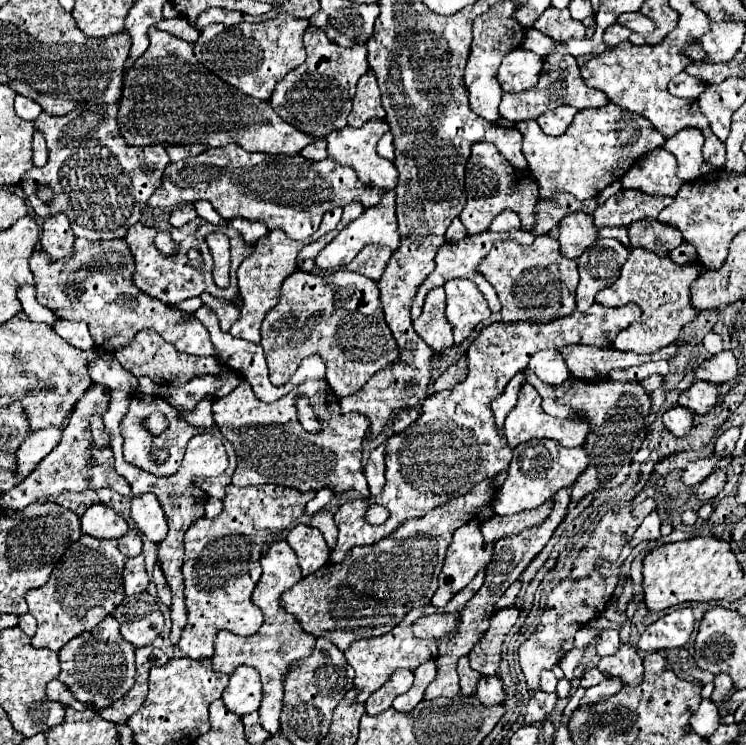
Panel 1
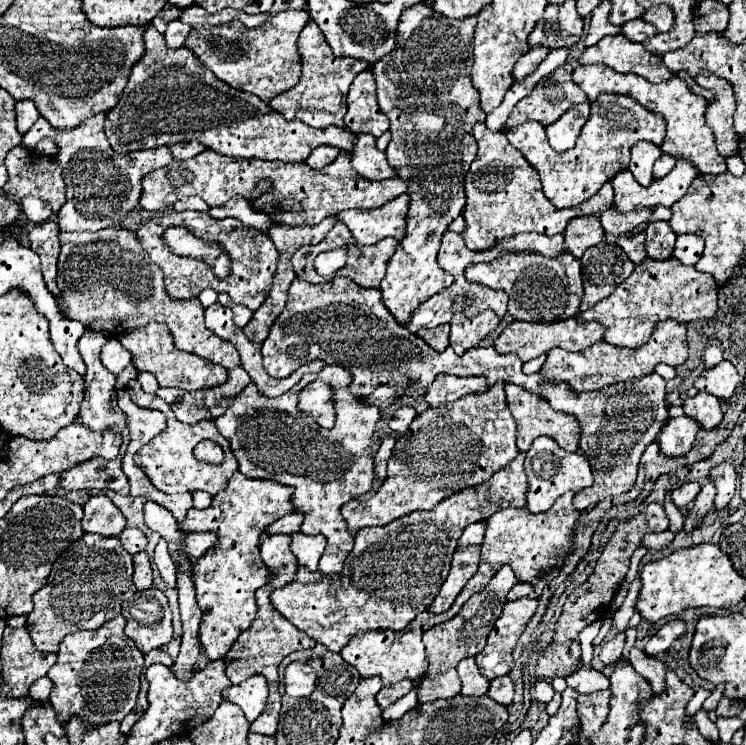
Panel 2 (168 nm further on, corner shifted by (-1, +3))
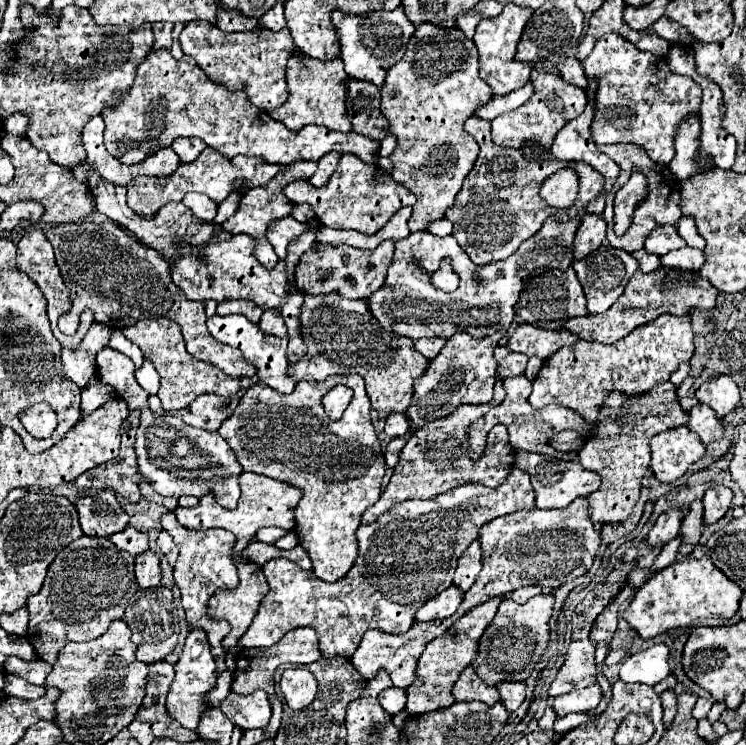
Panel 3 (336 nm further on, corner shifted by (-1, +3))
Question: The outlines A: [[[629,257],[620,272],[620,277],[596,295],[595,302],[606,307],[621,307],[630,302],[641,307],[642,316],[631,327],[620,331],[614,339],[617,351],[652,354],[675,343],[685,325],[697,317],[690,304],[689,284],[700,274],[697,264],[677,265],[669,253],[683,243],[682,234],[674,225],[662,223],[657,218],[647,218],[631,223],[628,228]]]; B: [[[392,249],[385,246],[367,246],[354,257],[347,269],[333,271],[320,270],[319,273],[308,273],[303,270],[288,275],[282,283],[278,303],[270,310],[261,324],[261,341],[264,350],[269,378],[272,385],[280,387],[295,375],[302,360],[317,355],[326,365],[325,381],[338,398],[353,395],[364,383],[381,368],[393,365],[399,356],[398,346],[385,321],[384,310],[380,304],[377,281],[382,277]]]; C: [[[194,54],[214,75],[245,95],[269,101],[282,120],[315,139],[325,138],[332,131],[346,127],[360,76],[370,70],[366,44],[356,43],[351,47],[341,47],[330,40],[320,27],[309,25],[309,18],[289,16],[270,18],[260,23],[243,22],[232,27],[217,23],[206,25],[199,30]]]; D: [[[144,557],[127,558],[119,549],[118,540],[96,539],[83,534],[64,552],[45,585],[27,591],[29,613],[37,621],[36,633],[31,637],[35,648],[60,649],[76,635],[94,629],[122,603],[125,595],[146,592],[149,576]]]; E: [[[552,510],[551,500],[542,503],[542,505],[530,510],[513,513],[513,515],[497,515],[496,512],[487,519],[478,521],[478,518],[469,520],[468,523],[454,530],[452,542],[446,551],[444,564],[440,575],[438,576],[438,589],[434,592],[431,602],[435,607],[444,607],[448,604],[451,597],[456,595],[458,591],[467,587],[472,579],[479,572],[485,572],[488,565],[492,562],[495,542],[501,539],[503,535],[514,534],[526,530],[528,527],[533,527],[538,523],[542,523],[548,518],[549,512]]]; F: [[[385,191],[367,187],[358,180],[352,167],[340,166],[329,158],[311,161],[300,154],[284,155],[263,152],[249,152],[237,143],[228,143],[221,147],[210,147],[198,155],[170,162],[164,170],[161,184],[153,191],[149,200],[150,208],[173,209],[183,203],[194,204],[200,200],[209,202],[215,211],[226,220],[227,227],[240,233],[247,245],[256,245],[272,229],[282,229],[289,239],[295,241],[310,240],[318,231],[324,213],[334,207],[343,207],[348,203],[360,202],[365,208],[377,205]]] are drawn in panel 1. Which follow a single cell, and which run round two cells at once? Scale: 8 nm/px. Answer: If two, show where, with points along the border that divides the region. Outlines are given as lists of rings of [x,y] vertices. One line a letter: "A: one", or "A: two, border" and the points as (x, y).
A: two, border (630, 249), (636, 246), (643, 246), (656, 254), (668, 255)
B: two, border (352, 271), (364, 274), (376, 281)
C: two, border (309, 25), (302, 35), (303, 47), (306, 53), (305, 58), (274, 86), (269, 100)
D: two, border (127, 558), (122, 569), (125, 594)
E: two, border (480, 523), (478, 528), (483, 540), (486, 543), (494, 542)
F: two, border (226, 220), (233, 216), (250, 218), (254, 221), (259, 220), (269, 229)

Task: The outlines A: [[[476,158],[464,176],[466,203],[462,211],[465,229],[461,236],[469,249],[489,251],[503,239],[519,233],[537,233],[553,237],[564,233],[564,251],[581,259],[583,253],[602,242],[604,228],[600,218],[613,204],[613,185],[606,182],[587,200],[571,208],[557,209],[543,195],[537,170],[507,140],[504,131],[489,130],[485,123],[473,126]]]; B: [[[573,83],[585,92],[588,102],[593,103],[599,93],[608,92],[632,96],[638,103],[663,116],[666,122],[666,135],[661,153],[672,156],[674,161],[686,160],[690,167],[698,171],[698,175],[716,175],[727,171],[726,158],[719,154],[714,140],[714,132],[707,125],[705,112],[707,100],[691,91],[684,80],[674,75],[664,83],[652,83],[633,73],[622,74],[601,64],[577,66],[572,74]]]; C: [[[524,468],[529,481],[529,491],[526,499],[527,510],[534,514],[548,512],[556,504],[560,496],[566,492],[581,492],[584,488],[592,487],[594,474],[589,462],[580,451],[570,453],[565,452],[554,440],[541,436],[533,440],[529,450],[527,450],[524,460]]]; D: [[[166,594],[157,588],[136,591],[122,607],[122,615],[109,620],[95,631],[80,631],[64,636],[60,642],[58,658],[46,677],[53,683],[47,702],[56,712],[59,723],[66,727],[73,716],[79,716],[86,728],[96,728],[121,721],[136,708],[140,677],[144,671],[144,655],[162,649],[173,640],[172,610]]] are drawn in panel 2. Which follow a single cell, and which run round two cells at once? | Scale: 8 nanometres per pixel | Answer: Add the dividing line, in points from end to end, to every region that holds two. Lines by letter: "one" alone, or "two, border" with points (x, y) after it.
A: two, border (597, 217), (594, 214), (590, 214), (572, 218), (565, 226), (564, 232)
B: one
C: one
D: two, border (122, 614), (125, 622), (123, 632), (144, 654)

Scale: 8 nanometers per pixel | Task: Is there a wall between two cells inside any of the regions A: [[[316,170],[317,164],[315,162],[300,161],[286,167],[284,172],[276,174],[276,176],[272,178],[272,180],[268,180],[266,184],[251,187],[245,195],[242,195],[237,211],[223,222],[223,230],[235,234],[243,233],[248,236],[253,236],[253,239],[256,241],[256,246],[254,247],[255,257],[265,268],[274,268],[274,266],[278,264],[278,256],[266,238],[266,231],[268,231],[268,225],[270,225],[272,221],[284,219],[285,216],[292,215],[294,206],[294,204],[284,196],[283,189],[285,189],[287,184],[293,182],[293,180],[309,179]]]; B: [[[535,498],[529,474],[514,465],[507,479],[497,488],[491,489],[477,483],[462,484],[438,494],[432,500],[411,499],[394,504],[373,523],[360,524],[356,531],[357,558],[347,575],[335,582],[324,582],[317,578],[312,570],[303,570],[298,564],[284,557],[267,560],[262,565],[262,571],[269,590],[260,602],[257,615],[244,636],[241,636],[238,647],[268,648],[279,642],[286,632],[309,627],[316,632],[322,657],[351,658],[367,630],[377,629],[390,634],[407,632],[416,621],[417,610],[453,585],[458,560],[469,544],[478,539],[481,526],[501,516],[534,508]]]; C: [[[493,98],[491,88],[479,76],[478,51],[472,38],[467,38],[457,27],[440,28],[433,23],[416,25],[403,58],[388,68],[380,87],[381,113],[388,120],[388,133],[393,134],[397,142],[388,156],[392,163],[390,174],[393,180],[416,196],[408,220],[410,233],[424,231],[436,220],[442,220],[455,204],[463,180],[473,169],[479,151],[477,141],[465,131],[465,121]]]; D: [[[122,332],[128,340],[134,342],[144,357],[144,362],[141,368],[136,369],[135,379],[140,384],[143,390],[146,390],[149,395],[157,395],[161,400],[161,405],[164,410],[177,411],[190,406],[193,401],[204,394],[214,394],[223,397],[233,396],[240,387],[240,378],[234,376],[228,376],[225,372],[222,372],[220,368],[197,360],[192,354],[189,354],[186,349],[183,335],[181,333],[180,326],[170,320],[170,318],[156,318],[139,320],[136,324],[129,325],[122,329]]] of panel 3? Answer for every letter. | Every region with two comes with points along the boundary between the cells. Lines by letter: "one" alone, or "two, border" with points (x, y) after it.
A: one
B: one
C: one
D: two, border (144, 359), (147, 359), (158, 373), (159, 386), (156, 394)

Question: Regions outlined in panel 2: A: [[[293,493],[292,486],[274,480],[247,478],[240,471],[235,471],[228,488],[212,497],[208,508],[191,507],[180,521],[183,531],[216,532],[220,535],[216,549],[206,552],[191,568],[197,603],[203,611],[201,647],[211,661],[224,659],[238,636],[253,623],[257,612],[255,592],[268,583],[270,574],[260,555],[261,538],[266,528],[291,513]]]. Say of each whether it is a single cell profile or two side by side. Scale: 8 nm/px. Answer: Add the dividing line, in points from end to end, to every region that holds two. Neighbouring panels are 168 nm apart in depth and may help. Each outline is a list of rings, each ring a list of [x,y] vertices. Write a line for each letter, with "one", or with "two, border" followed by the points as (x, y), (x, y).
A: one

